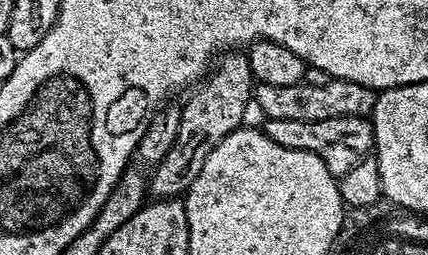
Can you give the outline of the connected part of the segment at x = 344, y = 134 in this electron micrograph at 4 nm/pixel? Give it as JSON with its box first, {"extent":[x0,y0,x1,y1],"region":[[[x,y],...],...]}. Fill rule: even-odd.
{"extent":[264,116,374,176],"region":[[[340,116],[332,120],[272,120],[267,118],[264,132],[268,140],[280,144],[289,150],[312,152],[324,160],[328,172],[341,176],[344,172],[352,172],[360,160],[371,157],[374,149],[374,128],[369,117]]]}

